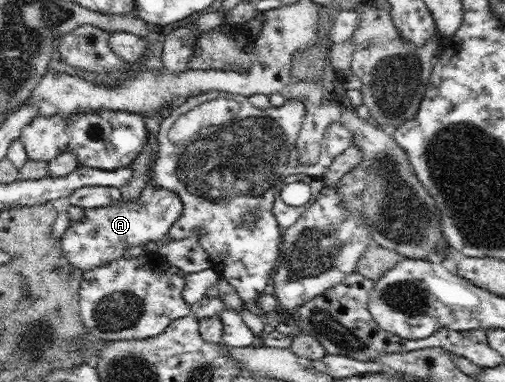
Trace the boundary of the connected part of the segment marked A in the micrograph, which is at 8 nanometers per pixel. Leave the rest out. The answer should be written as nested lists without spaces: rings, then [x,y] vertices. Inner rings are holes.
[[[147,185],[136,200],[118,201],[83,211],[84,216],[80,220],[71,220],[70,228],[60,239],[64,256],[84,273],[122,258],[132,246],[143,247],[148,242],[159,244],[164,241],[174,222],[182,219],[184,204],[178,193],[158,185]]]

